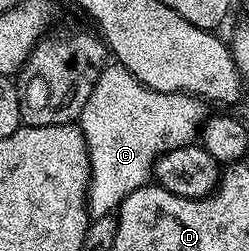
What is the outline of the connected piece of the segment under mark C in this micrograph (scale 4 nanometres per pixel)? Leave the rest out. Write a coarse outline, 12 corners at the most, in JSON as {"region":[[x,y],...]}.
{"region":[[106,65],[80,119],[91,219],[151,181],[208,117]]}

